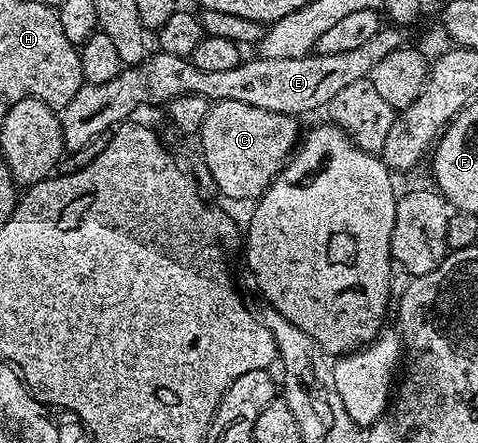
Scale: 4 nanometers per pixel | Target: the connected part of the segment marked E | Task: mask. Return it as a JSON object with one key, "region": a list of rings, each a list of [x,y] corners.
{"region":[[[383,26],[369,42],[362,46],[356,46],[342,54],[308,54],[301,58],[265,58],[256,55],[255,60],[240,59],[237,66],[232,66],[230,70],[197,70],[197,66],[191,64],[190,59],[177,54],[169,54],[162,50],[152,51],[140,64],[124,67],[117,78],[109,78],[109,82],[100,84],[84,83],[69,98],[67,105],[59,112],[59,125],[63,135],[63,147],[67,152],[81,150],[88,142],[93,142],[97,134],[111,132],[116,126],[124,123],[127,116],[134,108],[139,108],[142,104],[159,104],[166,106],[173,98],[181,98],[185,94],[201,94],[201,98],[210,100],[228,100],[229,102],[245,102],[245,106],[257,106],[257,110],[273,110],[277,114],[285,114],[296,118],[303,118],[306,112],[315,112],[326,109],[345,86],[352,85],[353,82],[370,77],[373,66],[385,58],[385,54],[393,54],[393,50],[404,47],[405,40],[398,27]]]}

